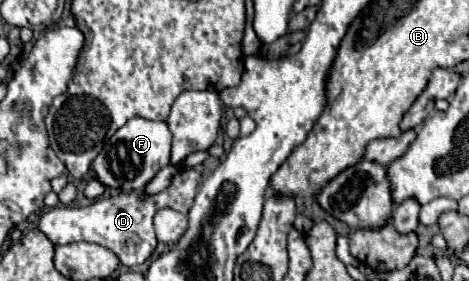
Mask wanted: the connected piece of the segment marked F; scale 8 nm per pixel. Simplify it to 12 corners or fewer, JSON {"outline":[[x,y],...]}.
{"outline":[[133,117],[95,157],[105,187],[141,191],[171,161],[163,121]]}

